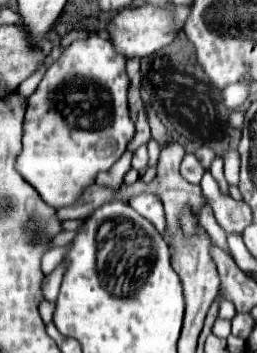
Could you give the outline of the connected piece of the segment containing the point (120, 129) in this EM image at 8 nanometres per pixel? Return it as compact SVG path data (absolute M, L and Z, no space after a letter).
M90 35L88 39L72 41L64 47L60 59L48 67L38 89L28 97L22 151L16 157L16 171L54 209L78 201L78 195L94 183L94 177L100 171L110 169L128 149L128 143L134 137L134 123L128 109L128 87L130 79L126 73L126 57L118 55L108 39Z

